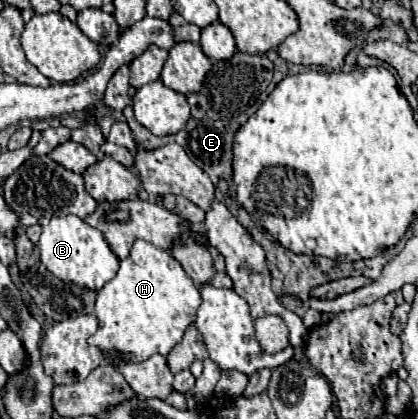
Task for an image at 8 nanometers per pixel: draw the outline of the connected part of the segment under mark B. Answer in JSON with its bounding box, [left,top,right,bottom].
[38,216,118,290]

